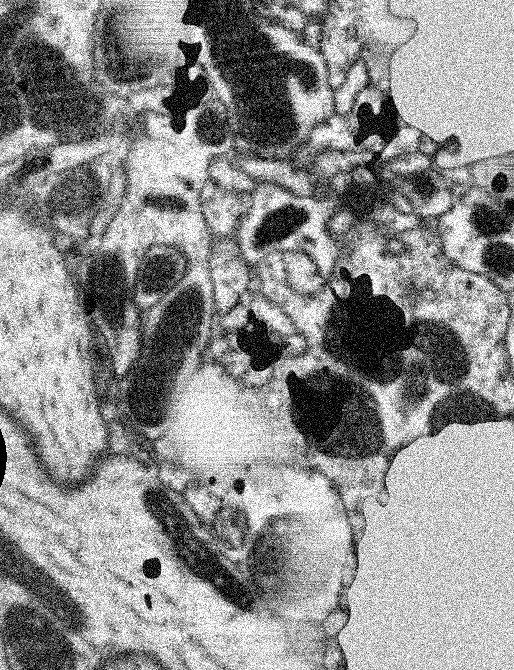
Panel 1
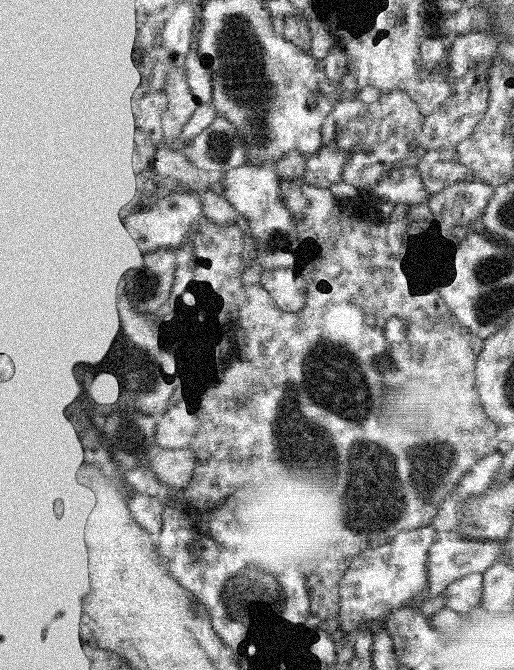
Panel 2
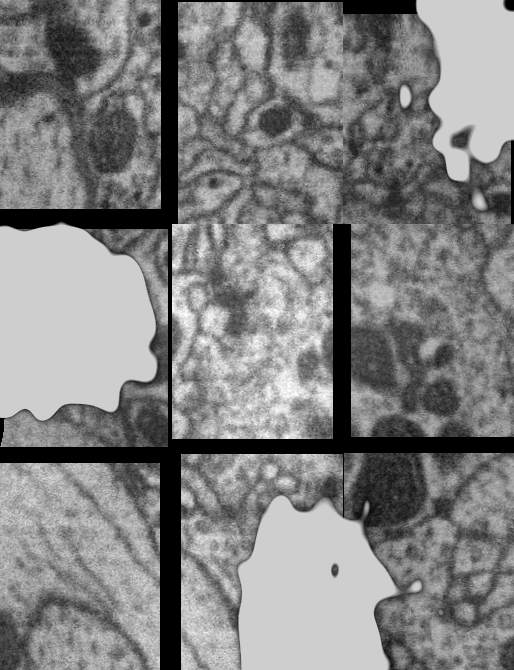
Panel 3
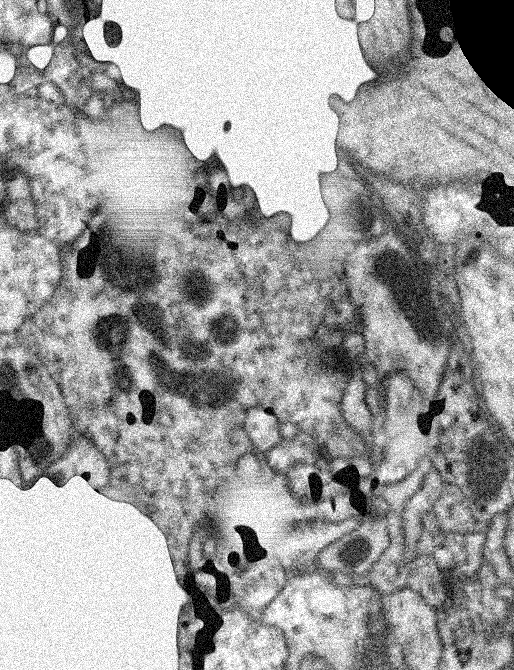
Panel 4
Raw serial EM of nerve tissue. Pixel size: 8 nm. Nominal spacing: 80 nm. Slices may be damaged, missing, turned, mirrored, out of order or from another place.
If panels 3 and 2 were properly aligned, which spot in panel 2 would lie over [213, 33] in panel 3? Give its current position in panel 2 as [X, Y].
[161, 59]

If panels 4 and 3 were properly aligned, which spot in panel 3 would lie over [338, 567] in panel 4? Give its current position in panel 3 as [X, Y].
[305, 110]

